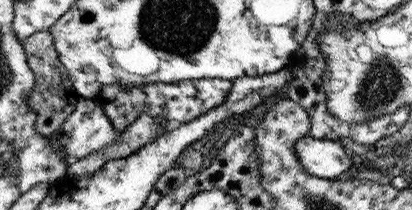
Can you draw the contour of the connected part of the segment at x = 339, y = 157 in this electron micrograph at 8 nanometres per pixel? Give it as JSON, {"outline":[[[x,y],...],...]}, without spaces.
{"outline":[[[303,137],[293,147],[302,168],[322,180],[335,180],[352,167],[352,154],[338,140]]]}

